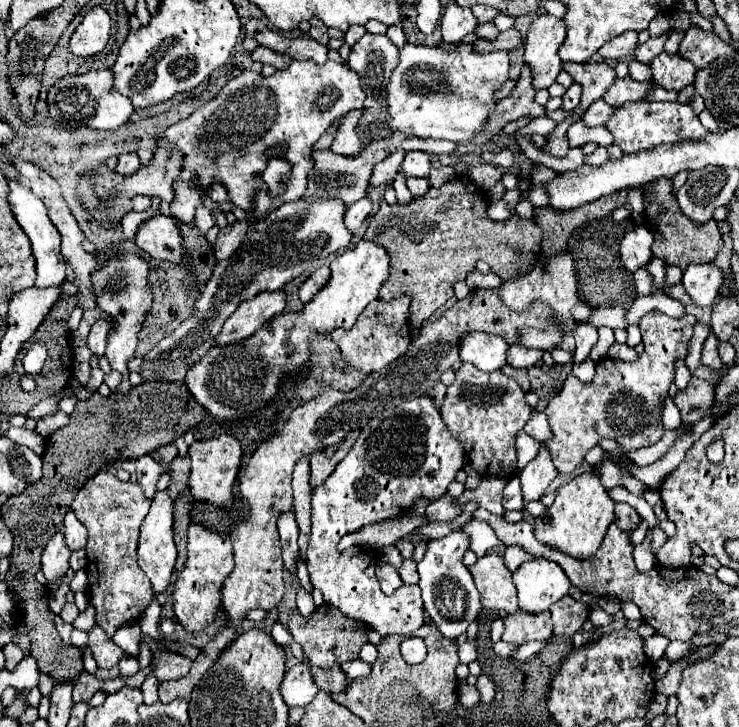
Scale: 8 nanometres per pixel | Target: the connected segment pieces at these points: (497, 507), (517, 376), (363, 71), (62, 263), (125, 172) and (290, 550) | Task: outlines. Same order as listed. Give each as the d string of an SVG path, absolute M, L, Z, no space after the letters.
M494 476L490 478L482 478L480 486L470 492L470 490L464 490L464 496L458 498L458 502L462 506L466 506L470 500L478 500L478 504L482 508L486 508L488 512L492 514L498 514L498 516L504 516L504 506L502 506L502 492L504 492L504 486L506 486L506 480L494 480Z
M506 366L506 368L502 368L502 372L510 378L514 378L524 392L530 392L530 382L528 382L528 372L526 370L516 370L512 366Z
M364 34L352 46L348 66L354 72L358 72L360 84L366 92L362 124L370 124L370 120L378 120L378 116L386 116L386 112L382 112L382 108L386 108L386 84L390 82L392 70L398 66L398 48L390 42L390 38L386 34Z
M8 180L8 188L10 188L8 190L10 210L12 210L16 222L22 226L22 230L26 232L26 236L30 238L30 244L32 244L32 254L36 258L36 272L38 272L36 286L38 288L48 288L48 286L60 284L66 278L66 258L60 252L58 230L50 222L42 200L38 200L38 196L34 196L34 192L26 184L22 184L18 180Z
M120 154L114 172L122 174L122 176L130 176L130 174L134 174L140 166L141 164L140 160L138 160L138 154Z
M294 512L282 514L282 520L278 520L278 530L280 530L280 542L282 542L282 556L284 556L284 566L290 574L296 574L296 564L298 564L298 524L294 518Z

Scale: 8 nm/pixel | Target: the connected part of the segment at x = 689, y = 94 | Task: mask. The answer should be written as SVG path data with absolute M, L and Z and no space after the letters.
M686 86L686 88L682 88L682 90L678 92L678 102L682 102L682 104L692 104L692 106L696 108L696 114L700 114L700 112L704 110L704 102L702 102L702 98L694 92L692 86Z

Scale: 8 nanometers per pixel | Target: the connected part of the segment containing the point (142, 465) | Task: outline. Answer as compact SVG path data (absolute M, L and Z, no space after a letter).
M146 454L146 456L140 456L136 460L136 474L138 474L138 482L140 486L144 488L146 496L152 498L154 496L154 490L156 490L156 484L160 480L160 476L166 472L166 466L162 462L156 462L152 458L152 454Z

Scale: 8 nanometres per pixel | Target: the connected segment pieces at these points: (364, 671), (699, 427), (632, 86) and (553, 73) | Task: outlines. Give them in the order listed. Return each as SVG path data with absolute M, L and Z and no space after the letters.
M350 660L346 664L340 664L340 668L348 676L348 680L354 680L358 676L368 676L370 674L370 664L366 664L362 660Z
M709 416L702 419L700 422L692 426L690 434L688 436L682 436L678 442L674 442L674 446L670 446L670 450L660 458L656 460L654 464L648 464L648 466L636 466L632 470L632 476L636 476L640 482L644 482L646 486L650 488L660 488L662 486L662 480L674 472L674 468L684 460L684 454L700 436L712 426L716 416Z
M630 76L626 78L616 78L610 90L604 94L604 102L610 106L618 106L630 100L644 100L644 94L654 86L654 82L636 82Z
M538 14L526 34L524 64L532 72L534 90L550 88L562 70L558 48L566 38L566 28L560 18L550 14Z

